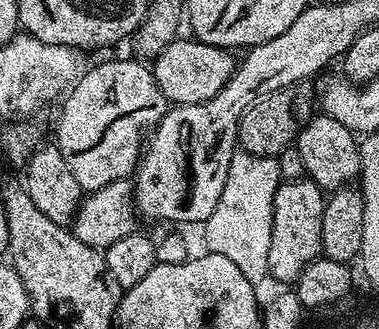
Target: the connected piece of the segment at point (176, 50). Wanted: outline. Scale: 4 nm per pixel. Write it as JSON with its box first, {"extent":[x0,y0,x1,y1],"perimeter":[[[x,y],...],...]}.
{"extent":[150,36,237,106],"perimeter":[[[180,36],[155,57],[150,69],[158,88],[168,97],[169,103],[177,106],[202,104],[210,100],[210,96],[218,96],[218,92],[222,92],[222,88],[236,71],[237,59],[232,59],[228,54],[231,53],[225,47],[197,42],[191,36]]]}

